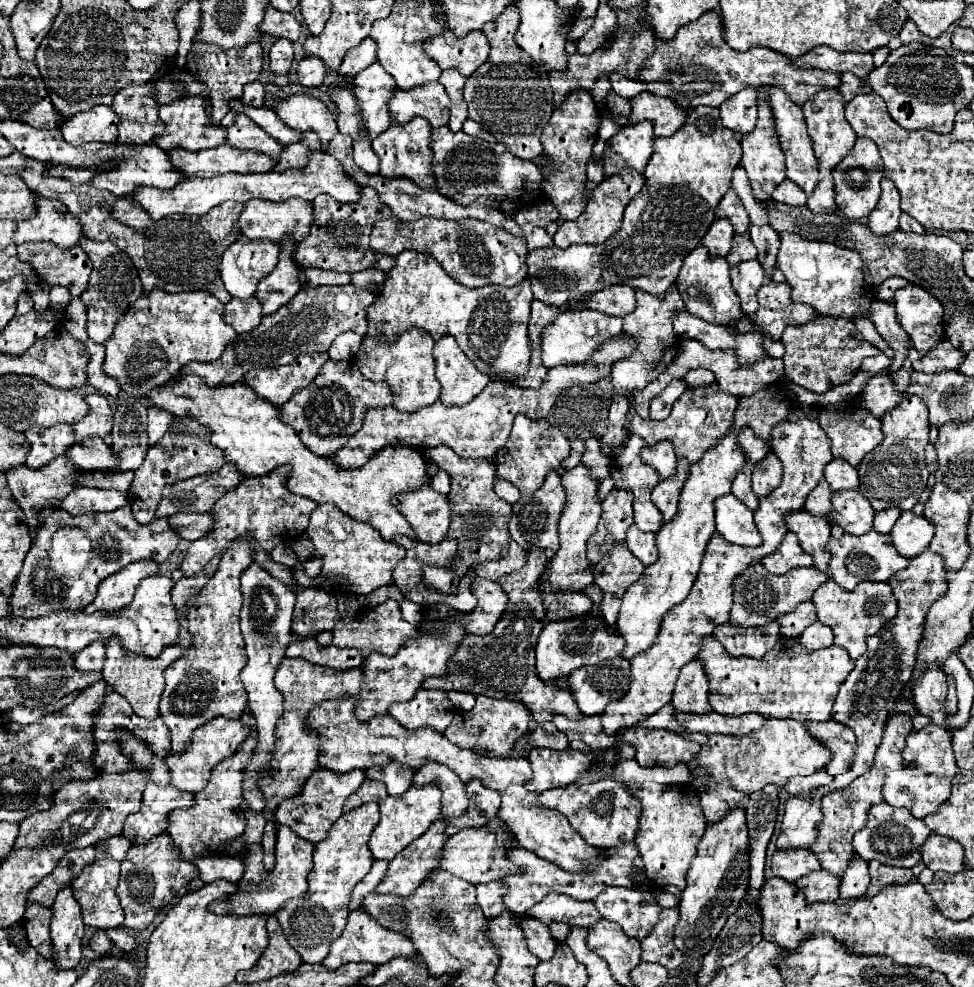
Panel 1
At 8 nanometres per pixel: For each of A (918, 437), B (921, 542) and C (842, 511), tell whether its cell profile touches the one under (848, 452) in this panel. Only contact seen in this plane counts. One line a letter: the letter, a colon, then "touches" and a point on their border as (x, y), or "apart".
A: touches (876, 445)
B: apart
C: apart

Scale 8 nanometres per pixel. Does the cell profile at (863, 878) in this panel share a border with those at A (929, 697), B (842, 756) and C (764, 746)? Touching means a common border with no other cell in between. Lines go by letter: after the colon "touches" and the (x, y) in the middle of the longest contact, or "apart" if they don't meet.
A: apart
B: apart
C: apart

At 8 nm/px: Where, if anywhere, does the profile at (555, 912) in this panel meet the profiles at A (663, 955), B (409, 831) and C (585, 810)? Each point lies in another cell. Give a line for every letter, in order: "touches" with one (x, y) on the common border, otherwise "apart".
A: apart
B: apart
C: apart

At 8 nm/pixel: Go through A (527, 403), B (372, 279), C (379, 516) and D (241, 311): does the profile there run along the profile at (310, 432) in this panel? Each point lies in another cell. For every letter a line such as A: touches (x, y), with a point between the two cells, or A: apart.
A: touches (361, 426)
B: apart
C: touches (300, 437)
D: apart

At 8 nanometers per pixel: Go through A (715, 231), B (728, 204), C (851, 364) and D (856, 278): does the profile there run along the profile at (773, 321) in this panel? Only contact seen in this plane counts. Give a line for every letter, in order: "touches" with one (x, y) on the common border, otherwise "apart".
A: apart
B: apart
C: touches (797, 324)
D: touches (800, 302)

